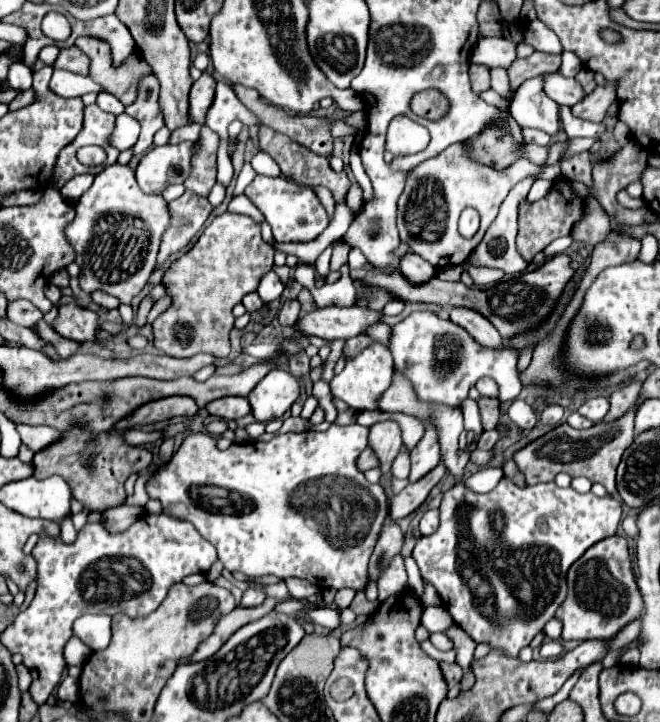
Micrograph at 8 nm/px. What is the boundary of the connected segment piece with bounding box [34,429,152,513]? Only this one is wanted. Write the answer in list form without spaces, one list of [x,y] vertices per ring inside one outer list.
[[[72,429],[64,433],[64,439],[46,447],[44,451],[34,455],[34,477],[46,479],[52,475],[60,475],[72,487],[74,499],[78,499],[86,509],[104,513],[110,507],[118,507],[126,501],[124,481],[136,473],[148,469],[152,463],[152,453],[140,447],[126,445],[120,435],[108,433],[86,433],[80,429]]]

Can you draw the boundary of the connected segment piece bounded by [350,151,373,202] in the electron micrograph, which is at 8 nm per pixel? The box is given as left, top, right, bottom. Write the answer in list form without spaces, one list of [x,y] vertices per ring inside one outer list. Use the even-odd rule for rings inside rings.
[[[351,151],[350,154],[350,168],[355,177],[356,181],[359,183],[363,190],[363,199],[368,202],[373,199],[373,187],[369,177],[367,176],[362,162],[360,160],[359,153],[357,151]]]

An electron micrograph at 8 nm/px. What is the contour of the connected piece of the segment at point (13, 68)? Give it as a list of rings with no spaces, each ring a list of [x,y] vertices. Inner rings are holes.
[[[12,63],[8,65],[8,81],[10,87],[16,87],[18,91],[32,87],[32,71],[24,63]]]

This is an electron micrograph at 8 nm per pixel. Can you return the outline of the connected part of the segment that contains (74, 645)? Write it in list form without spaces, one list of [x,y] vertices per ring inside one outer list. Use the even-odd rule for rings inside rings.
[[[70,637],[70,641],[64,647],[64,659],[68,665],[84,665],[90,657],[92,649],[88,645],[82,645],[78,637]]]

